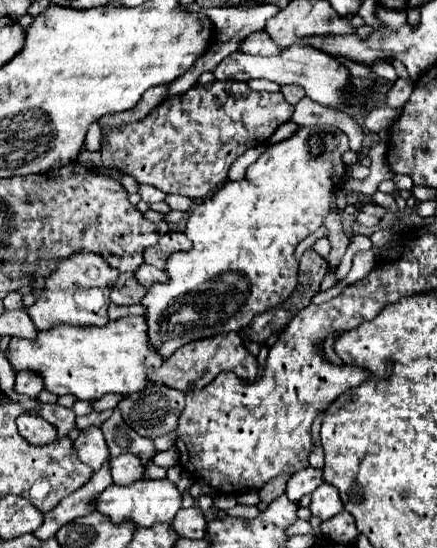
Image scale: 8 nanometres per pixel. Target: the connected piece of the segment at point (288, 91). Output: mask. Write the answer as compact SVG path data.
M285 85L285 87L281 87L281 93L285 95L285 99L291 105L297 105L305 97L305 91L301 91L301 87L297 87L297 85Z

